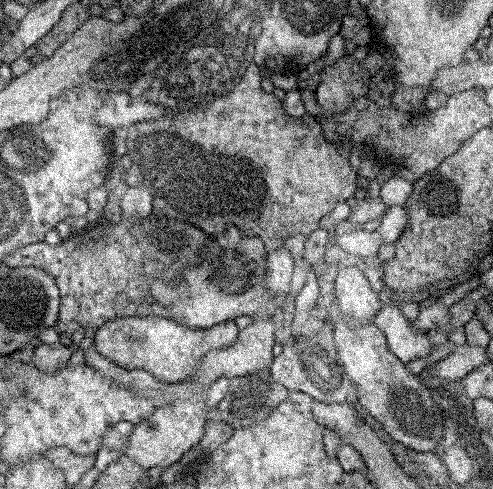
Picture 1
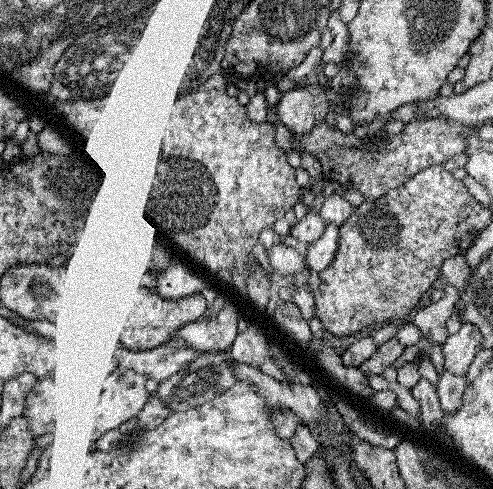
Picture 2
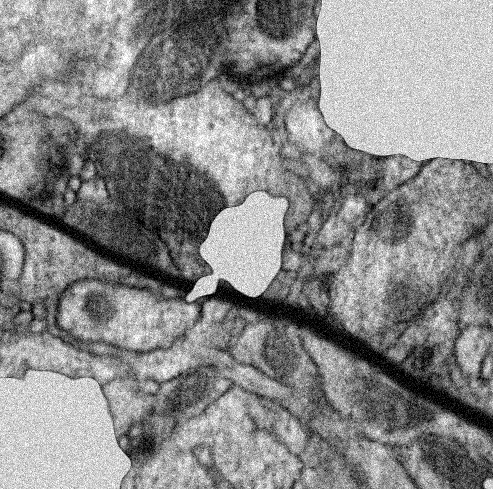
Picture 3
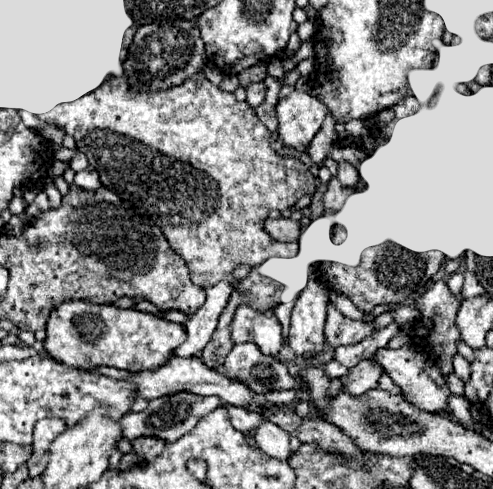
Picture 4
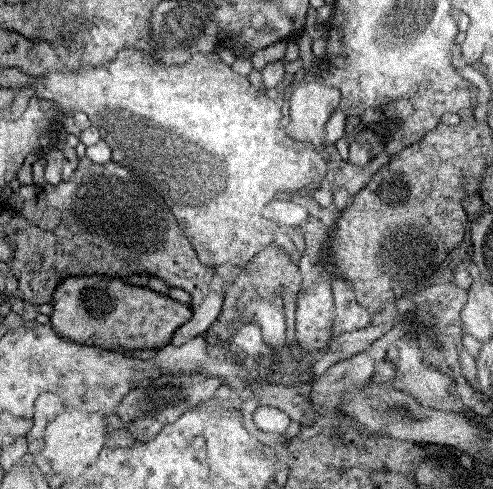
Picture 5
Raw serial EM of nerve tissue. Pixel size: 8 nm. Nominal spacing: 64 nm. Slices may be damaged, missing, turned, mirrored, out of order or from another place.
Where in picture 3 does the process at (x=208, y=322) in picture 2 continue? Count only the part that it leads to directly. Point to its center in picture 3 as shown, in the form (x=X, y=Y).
(x=217, y=336)

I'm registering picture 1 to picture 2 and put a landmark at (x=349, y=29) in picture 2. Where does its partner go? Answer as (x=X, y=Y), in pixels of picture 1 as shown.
(x=368, y=14)

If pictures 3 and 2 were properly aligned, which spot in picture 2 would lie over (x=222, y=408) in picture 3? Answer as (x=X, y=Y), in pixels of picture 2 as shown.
(x=218, y=409)

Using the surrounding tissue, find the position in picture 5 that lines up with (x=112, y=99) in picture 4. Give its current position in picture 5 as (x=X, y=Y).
(x=126, y=75)

